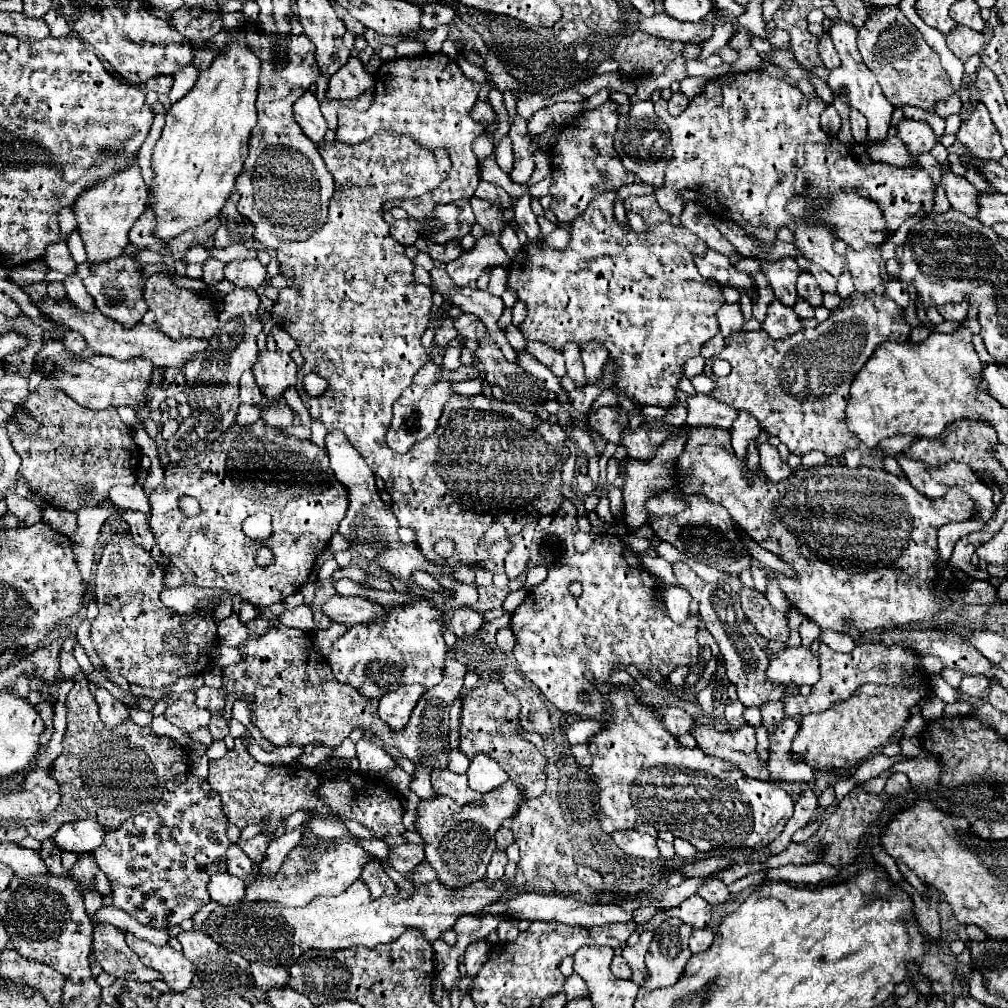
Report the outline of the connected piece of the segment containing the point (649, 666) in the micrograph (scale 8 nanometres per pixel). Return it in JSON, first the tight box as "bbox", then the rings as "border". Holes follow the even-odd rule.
{"bbox":[511,537,701,719],"border":[[[617,537],[595,539],[595,543],[583,555],[575,555],[575,557],[579,557],[579,561],[569,561],[557,569],[551,569],[547,579],[535,585],[527,593],[525,601],[513,611],[511,615],[511,629],[515,633],[513,657],[517,661],[519,673],[525,679],[533,681],[553,707],[583,719],[603,719],[607,701],[605,695],[597,691],[597,685],[609,683],[607,679],[617,669],[631,665],[639,671],[661,673],[663,677],[669,677],[677,667],[687,665],[693,669],[699,663],[701,649],[695,637],[699,629],[699,617],[691,615],[683,625],[675,625],[665,611],[657,611],[655,601],[657,601],[659,581],[641,565],[637,555]],[[575,581],[583,585],[583,593],[579,597],[573,597],[569,593],[569,585]],[[585,665],[589,665],[593,671],[595,677],[593,683],[583,677]],[[579,689],[595,693],[595,705],[587,705],[587,707],[579,705],[577,701]]]}

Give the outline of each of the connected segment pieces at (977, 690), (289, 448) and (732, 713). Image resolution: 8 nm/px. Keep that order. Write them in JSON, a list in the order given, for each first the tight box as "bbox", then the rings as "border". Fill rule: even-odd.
[{"bbox":[959,675,989,697],"border":[[[965,675],[961,685],[959,685],[959,695],[961,697],[981,697],[989,687],[989,679],[981,675]]]},{"bbox":[149,421,347,609],"border":[[[261,421],[253,425],[233,425],[197,457],[169,463],[165,469],[165,483],[149,497],[151,529],[171,567],[165,575],[165,585],[177,587],[193,583],[199,587],[225,589],[231,595],[239,593],[243,599],[249,599],[257,609],[283,603],[285,597],[307,583],[317,557],[327,549],[327,541],[333,533],[337,533],[339,523],[347,513],[345,497],[345,487],[335,479],[335,475],[331,475],[329,455],[325,449],[283,435],[279,427],[269,427]],[[183,495],[199,501],[201,513],[197,517],[185,517],[179,511],[177,501]],[[257,511],[265,511],[273,517],[273,533],[265,545],[273,551],[275,561],[267,567],[259,567],[255,561],[257,549],[261,549],[259,543],[241,533],[241,523]]]},{"bbox":[725,701,747,727],"border":[[[739,701],[727,703],[727,707],[725,707],[725,719],[731,723],[731,727],[743,727],[743,725],[747,725],[743,713],[745,713],[745,707]]]}]

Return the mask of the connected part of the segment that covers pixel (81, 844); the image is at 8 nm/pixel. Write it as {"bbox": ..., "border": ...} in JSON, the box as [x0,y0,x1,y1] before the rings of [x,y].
{"bbox":[55,819,105,853],"border":[[[93,819],[65,823],[55,833],[57,847],[75,853],[91,853],[103,845],[103,839],[105,839],[105,829]]]}

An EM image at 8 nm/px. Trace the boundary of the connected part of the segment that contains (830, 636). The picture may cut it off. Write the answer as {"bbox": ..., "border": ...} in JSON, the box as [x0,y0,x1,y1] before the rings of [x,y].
{"bbox":[821,631,855,653],"border":[[[821,631],[821,641],[839,653],[849,653],[855,647],[855,641],[847,633],[837,631]]]}

